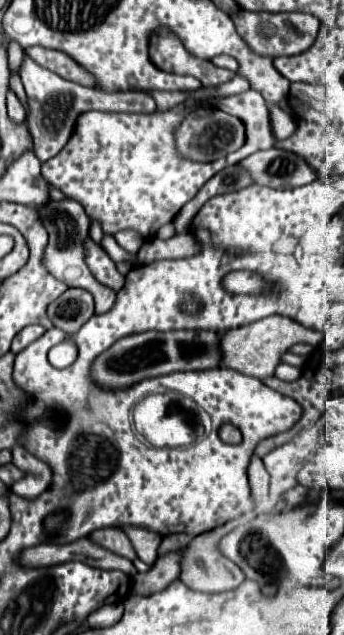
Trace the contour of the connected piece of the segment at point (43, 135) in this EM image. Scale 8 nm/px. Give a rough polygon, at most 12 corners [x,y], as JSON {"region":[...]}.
{"region":[[24,56],[28,126],[42,162],[70,140],[76,118],[106,94]]}

